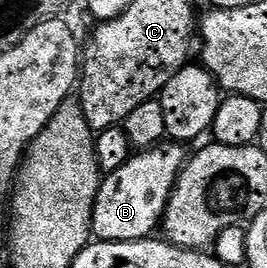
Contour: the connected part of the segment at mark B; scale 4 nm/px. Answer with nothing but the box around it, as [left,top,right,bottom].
[91,142,189,240]

